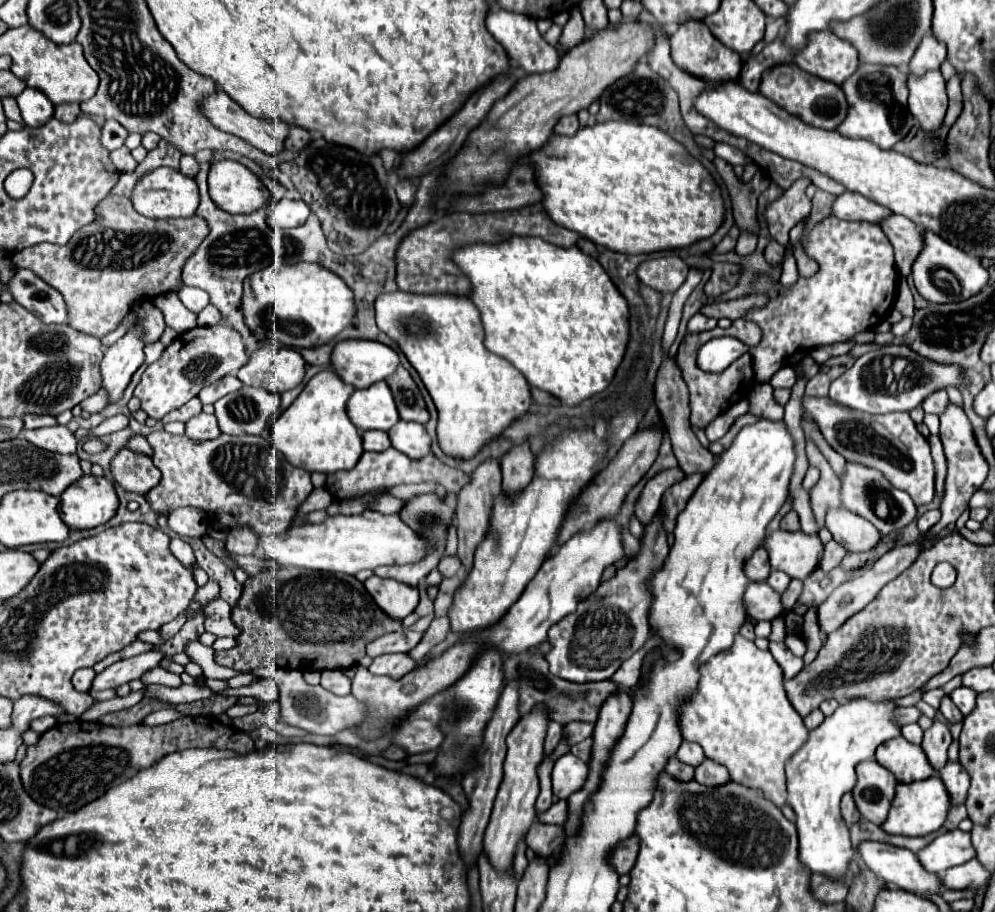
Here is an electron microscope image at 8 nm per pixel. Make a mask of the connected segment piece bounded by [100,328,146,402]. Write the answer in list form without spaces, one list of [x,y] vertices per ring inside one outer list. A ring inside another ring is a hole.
[[[132,328],[118,342],[114,342],[104,352],[104,360],[100,364],[102,386],[110,394],[110,402],[116,402],[124,388],[128,386],[132,374],[144,364],[144,330]]]

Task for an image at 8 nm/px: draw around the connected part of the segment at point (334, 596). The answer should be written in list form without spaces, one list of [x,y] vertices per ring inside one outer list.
[[[266,568],[250,576],[244,582],[238,604],[232,608],[232,622],[240,630],[236,646],[216,651],[215,660],[236,672],[252,672],[266,666],[270,652],[276,652],[280,668],[300,672],[346,670],[366,656],[366,646],[372,640],[402,630],[402,622],[378,608],[364,584],[354,576],[302,568]]]

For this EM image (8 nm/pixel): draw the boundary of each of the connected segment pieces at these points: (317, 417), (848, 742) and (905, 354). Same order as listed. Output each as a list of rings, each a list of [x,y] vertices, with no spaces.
[[[322,370],[308,380],[300,396],[272,422],[272,444],[284,458],[310,472],[350,470],[362,456],[362,434],[346,414],[346,402],[356,388],[346,384],[334,370]]]
[[[846,702],[818,728],[810,730],[804,746],[786,762],[788,804],[794,810],[800,838],[798,858],[812,872],[824,874],[848,888],[852,886],[848,864],[854,858],[854,848],[848,836],[848,826],[840,814],[840,798],[856,784],[856,764],[874,760],[874,752],[882,742],[900,736],[900,726],[890,720],[894,708],[892,702]]]
[[[892,344],[860,356],[852,368],[832,382],[830,398],[846,408],[870,414],[910,412],[922,404],[926,394],[946,388],[948,384],[960,386],[962,382],[964,378],[960,366],[938,366],[936,362],[926,362],[926,358],[918,358],[918,354],[904,344]]]

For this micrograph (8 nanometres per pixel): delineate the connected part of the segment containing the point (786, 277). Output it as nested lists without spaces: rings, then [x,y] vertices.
[[[789,255],[786,257],[783,263],[780,282],[782,282],[782,286],[788,288],[792,286],[792,284],[795,284],[798,278],[799,274],[797,270],[796,260],[793,255]]]

